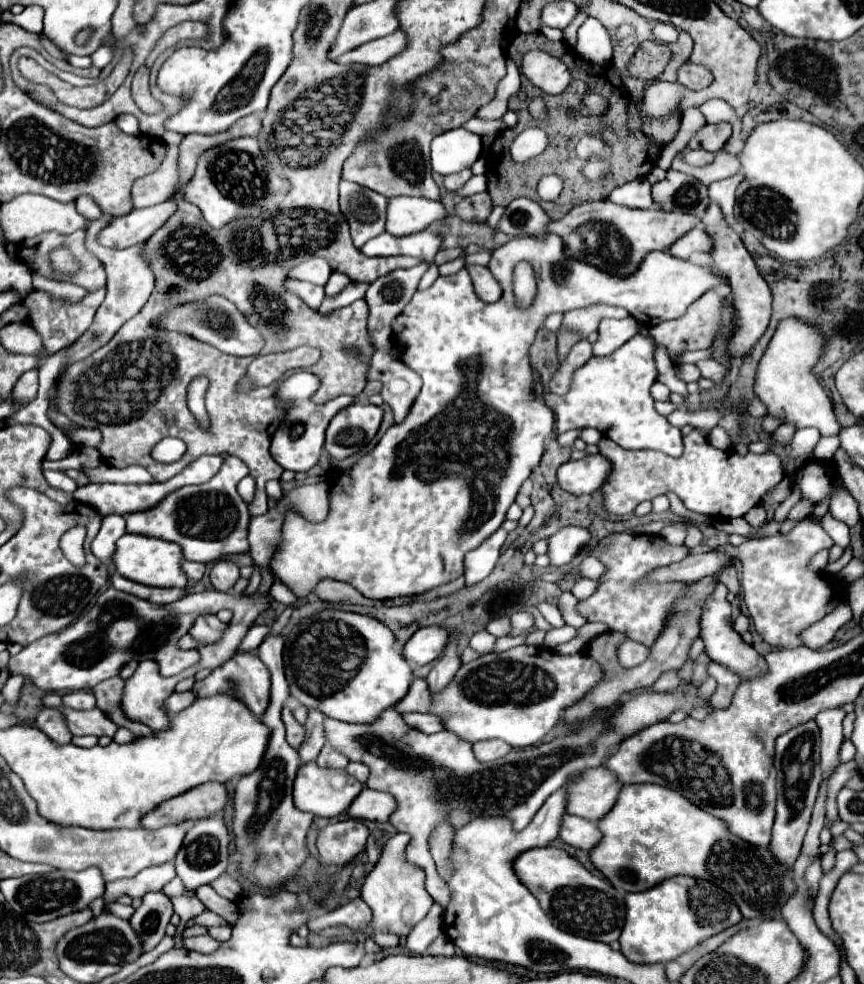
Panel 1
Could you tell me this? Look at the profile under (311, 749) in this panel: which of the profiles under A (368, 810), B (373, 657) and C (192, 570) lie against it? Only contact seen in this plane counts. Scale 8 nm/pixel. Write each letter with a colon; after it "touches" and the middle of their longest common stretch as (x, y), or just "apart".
A: apart
B: touches (318, 711)
C: apart

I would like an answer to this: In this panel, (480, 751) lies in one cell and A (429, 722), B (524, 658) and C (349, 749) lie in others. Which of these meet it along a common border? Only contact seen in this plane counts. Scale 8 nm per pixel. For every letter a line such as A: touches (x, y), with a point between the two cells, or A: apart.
A: apart
B: touches (498, 739)
C: touches (487, 761)

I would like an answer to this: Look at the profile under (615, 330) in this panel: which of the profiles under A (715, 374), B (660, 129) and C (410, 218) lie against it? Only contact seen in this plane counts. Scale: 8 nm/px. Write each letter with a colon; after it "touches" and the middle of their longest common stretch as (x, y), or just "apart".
A: apart
B: apart
C: apart

